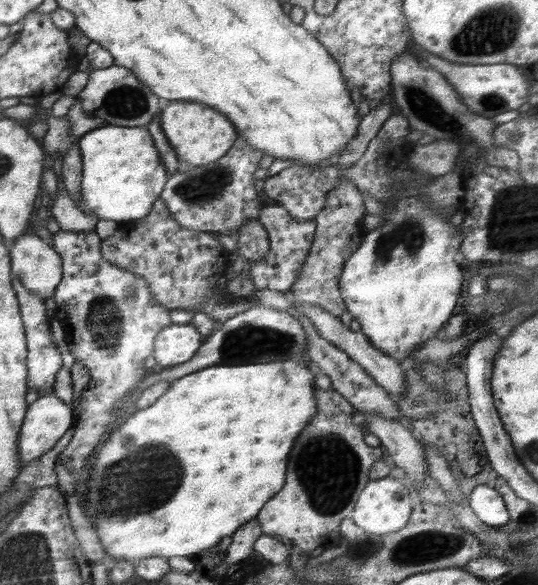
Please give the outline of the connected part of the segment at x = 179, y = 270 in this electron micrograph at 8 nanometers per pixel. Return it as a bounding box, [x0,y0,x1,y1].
[100,199,260,325]

